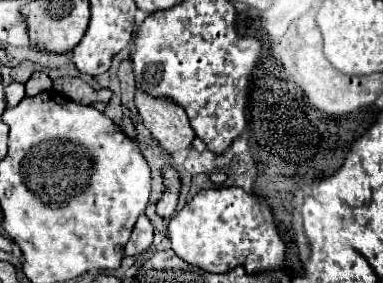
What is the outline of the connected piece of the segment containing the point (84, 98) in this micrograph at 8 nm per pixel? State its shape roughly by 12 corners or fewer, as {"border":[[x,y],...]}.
{"border":[[57,78],[53,90],[79,104],[111,98],[109,88],[93,90],[79,78]]}

